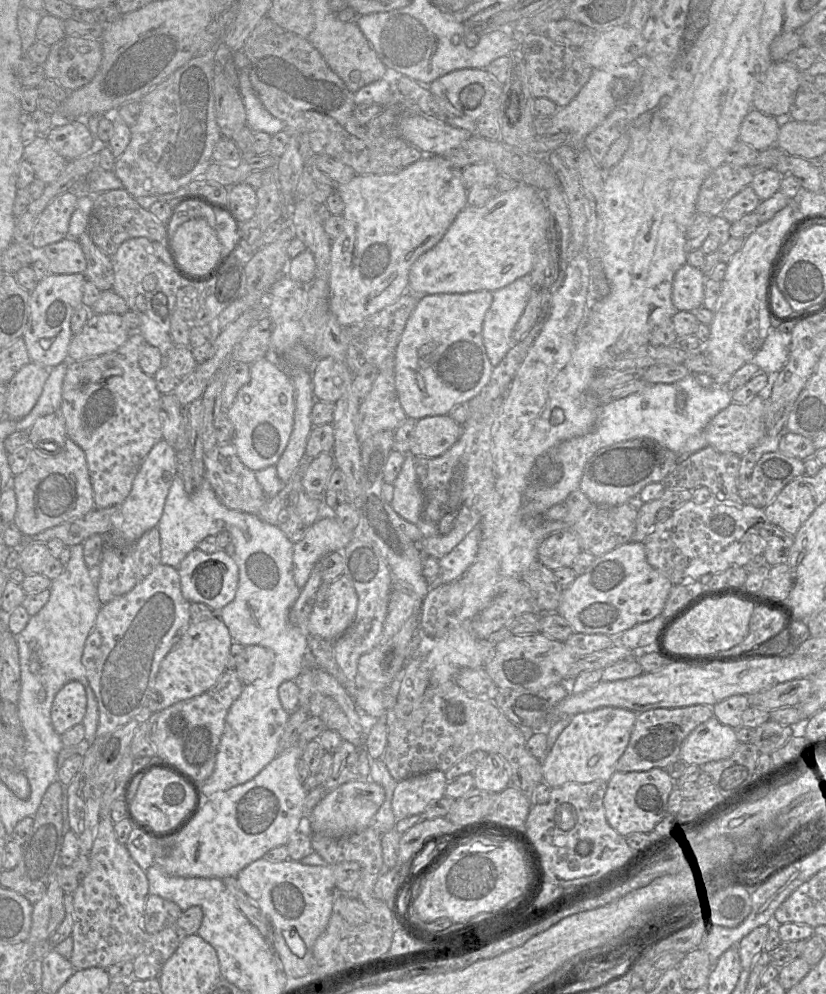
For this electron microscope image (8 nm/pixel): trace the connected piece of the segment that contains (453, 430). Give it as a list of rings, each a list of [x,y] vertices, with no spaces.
[[[450,415],[428,416],[417,420],[409,455],[438,457],[460,438],[463,425]]]

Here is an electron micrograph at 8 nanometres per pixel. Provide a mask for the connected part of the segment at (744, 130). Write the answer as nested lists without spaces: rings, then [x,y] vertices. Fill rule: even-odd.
[[[752,108],[745,116],[739,129],[739,140],[758,152],[776,144],[780,123],[773,116]]]

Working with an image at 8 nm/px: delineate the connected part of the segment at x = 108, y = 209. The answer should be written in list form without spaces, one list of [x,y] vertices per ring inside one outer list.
[[[113,189],[94,195],[93,208],[90,214],[87,232],[94,244],[105,254],[112,256],[126,240],[145,237],[163,242],[162,223],[149,211],[141,207],[126,189]]]

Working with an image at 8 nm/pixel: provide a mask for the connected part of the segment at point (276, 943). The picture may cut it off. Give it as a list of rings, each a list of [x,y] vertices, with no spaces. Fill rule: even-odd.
[[[260,858],[241,870],[236,879],[270,921],[272,949],[286,977],[307,975],[313,970],[313,946],[333,912],[333,867],[305,865],[289,858],[280,862]]]

